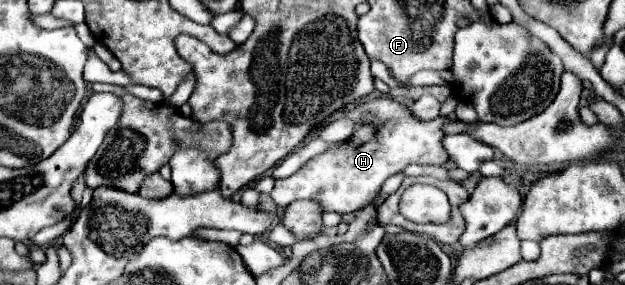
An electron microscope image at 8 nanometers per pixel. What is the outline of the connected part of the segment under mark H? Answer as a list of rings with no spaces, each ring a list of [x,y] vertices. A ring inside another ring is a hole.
[[[388,96],[360,104],[350,110],[348,118],[356,120],[358,126],[344,144],[308,160],[296,174],[276,180],[270,196],[278,206],[288,206],[296,200],[316,200],[318,204],[324,204],[324,212],[358,212],[360,208],[372,204],[384,180],[396,172],[402,172],[404,166],[444,164],[448,160],[448,154],[442,148],[442,124],[448,122],[448,118],[438,116],[436,120],[420,122],[406,106]],[[364,112],[372,112],[376,120],[366,124],[362,120]]]

